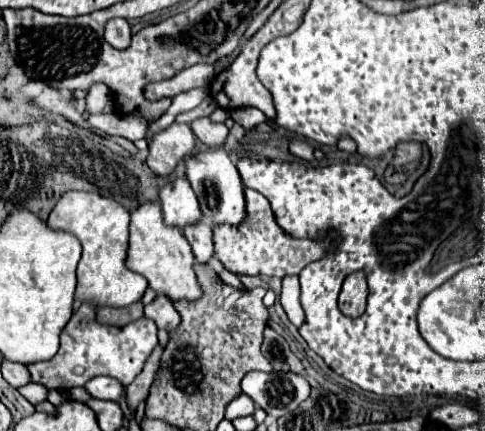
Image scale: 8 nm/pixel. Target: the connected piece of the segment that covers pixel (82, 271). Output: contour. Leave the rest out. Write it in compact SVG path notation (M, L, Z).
M67 191L51 211L47 225L55 231L59 229L75 235L83 245L83 257L77 267L77 301L97 307L127 307L143 297L149 287L147 279L129 271L125 265L129 243L129 211L123 205L97 193Z

